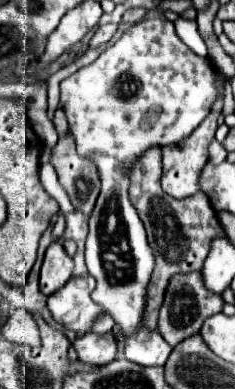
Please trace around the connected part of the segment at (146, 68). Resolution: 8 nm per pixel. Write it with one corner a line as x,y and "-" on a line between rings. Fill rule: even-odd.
146,20
126,30
124,36
114,46
106,48
92,64
62,80
60,90
60,100
64,102
78,152
92,158
92,162
100,168
102,178
102,192
92,210
90,234
86,240
86,266
90,276
96,280
92,300
104,314
110,314
114,324
120,328
120,334
124,336
124,356
128,360
142,366
164,366
172,346
156,328
148,328
144,322
146,290
154,272
154,254
146,240
144,224
128,200
128,166
148,146
168,146
190,136
190,132
208,116
210,106
218,96
218,88
214,86
214,68
208,58
196,56
176,36
172,22

